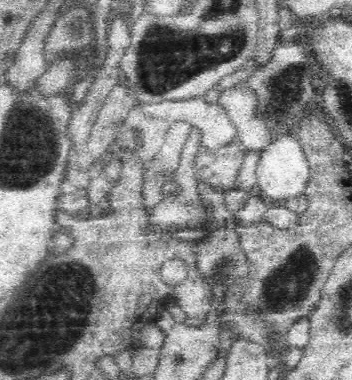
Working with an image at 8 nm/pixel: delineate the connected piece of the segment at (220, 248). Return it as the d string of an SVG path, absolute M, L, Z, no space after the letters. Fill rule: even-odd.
M211 229L208 235L204 235L197 245L198 267L200 274L207 280L207 277L215 271L215 265L221 263L223 257L232 259L233 271L226 279L226 287L229 288L231 281L237 275L244 275L247 271L247 258L241 246L239 238L233 230Z

